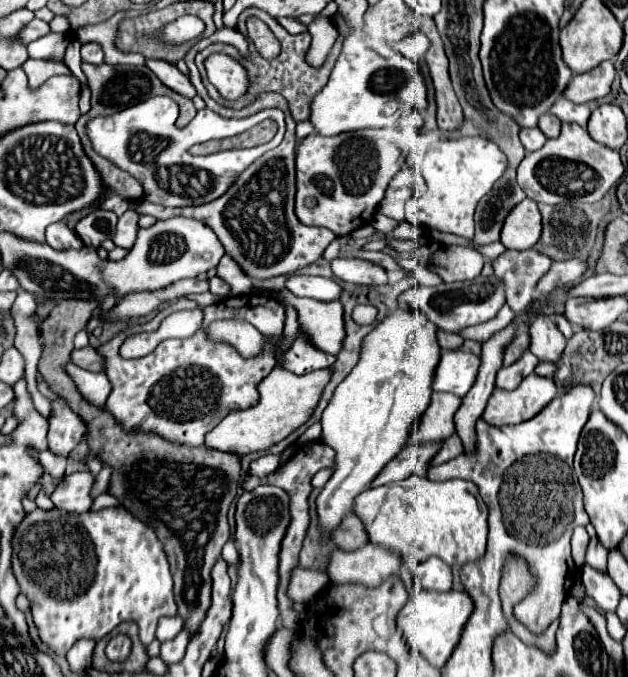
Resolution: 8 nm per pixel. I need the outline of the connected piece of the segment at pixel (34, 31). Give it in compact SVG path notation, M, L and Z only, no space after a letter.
M32 19L32 21L18 33L18 39L22 41L22 45L28 45L30 41L46 35L48 31L50 31L48 23L44 23L44 21L40 21L40 19Z

